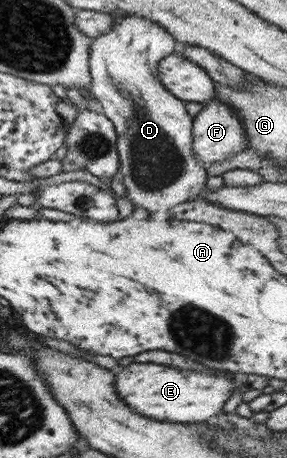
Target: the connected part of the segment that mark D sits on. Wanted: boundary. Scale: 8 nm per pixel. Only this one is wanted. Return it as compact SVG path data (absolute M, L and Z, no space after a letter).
M114 16L114 26L108 32L96 36L88 44L88 72L90 94L99 105L98 110L110 121L116 132L118 172L126 198L133 205L148 213L170 209L196 200L208 176L206 167L192 153L192 117L186 113L184 102L174 97L158 79L156 66L162 58L177 51L174 38L158 24L140 16Z

